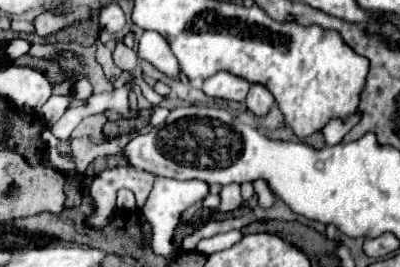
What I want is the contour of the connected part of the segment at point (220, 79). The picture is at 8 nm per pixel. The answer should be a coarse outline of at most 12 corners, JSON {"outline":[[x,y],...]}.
{"outline":[[219,71],[205,79],[203,93],[243,103],[251,83]]}

